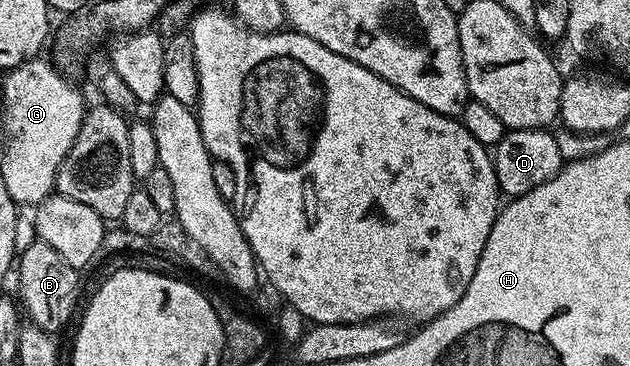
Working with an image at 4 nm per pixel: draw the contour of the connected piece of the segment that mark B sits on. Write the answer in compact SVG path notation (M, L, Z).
M33 240L22 254L20 251L16 274L21 281L21 302L29 313L28 321L41 330L57 332L73 314L73 301L77 298L78 271L71 264L67 264L67 260L63 260L63 256L59 256L59 252L51 248L51 244Z

